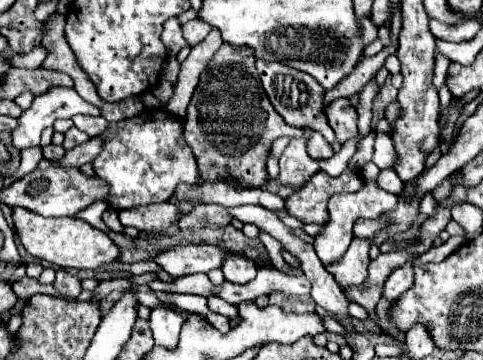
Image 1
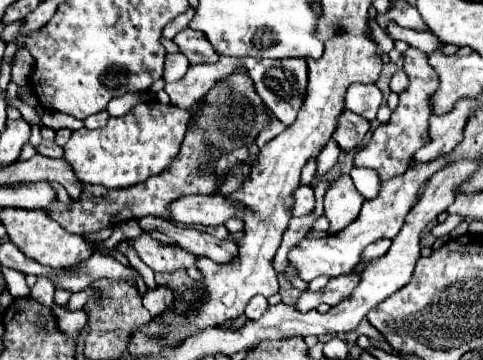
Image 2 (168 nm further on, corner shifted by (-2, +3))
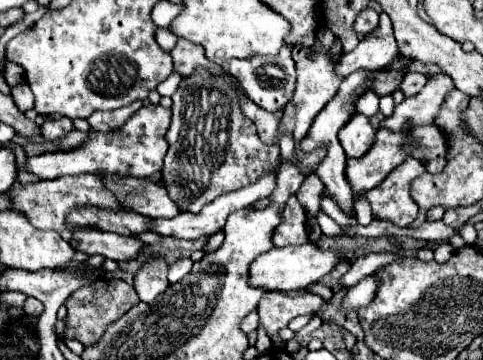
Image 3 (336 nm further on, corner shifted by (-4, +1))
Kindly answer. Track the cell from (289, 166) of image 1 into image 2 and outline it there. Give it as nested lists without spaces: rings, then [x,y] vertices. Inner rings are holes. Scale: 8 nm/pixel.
[[[352,84],[344,98],[344,108],[364,116],[366,120],[374,120],[376,112],[382,104],[382,92],[376,84]]]

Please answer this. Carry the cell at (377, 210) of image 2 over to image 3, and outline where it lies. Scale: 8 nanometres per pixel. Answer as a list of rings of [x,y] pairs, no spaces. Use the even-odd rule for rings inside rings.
[[[312,242],[302,246],[284,246],[284,248],[272,248],[266,254],[260,254],[248,268],[248,284],[252,288],[262,290],[278,290],[278,292],[290,292],[290,290],[304,290],[308,284],[318,282],[322,276],[330,274],[334,266],[340,262],[340,256],[332,250],[320,250]]]

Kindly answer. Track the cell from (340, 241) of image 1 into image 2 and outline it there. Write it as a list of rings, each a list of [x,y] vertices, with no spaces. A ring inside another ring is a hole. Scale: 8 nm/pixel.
[[[348,174],[336,178],[336,182],[328,188],[324,196],[324,216],[330,222],[328,234],[334,236],[346,226],[350,226],[356,220],[364,200],[366,198],[356,190]]]

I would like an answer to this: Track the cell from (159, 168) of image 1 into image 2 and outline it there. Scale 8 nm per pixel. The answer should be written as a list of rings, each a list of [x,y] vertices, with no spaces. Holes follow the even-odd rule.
[[[158,100],[140,102],[124,116],[110,118],[104,128],[76,130],[64,146],[64,160],[70,160],[74,174],[84,184],[100,184],[114,190],[130,188],[172,166],[174,158],[180,154],[188,120],[188,110],[180,110],[172,104],[166,106]]]

